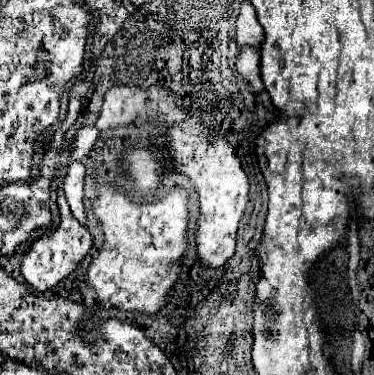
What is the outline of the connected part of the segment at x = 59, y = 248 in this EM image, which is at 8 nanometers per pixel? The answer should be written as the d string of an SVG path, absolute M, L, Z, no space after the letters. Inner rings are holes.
M59 189L59 199L57 199L57 205L59 205L59 211L61 211L61 225L57 231L53 231L49 237L41 237L37 239L29 253L25 255L23 263L21 263L21 275L25 277L25 281L37 289L37 291L47 291L47 289L53 289L59 281L63 281L83 259L85 255L91 251L93 247L93 237L91 233L87 231L87 227L83 227L71 213L67 201L65 201L65 195L63 191Z

